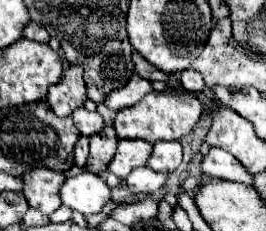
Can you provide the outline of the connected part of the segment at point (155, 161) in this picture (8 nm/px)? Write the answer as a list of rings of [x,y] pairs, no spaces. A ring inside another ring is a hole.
[[[156,142],[152,158],[148,160],[148,168],[156,172],[174,172],[182,162],[182,146],[180,142]]]

